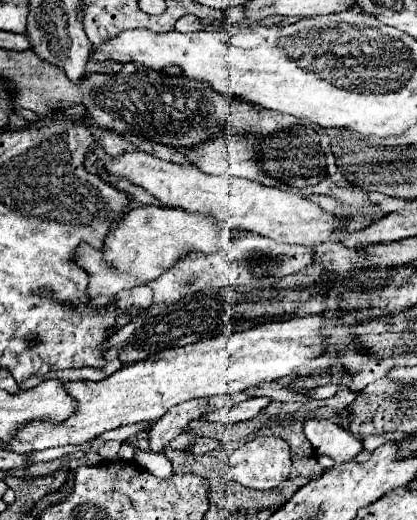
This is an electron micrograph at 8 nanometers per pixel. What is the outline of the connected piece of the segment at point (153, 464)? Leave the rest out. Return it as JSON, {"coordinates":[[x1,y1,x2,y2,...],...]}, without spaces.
{"coordinates":[[135,447,135,457,133,457,143,469,147,469,151,475,155,477,167,477,169,473,173,473,169,459,163,453,151,453,151,451,141,451,139,447]]}

